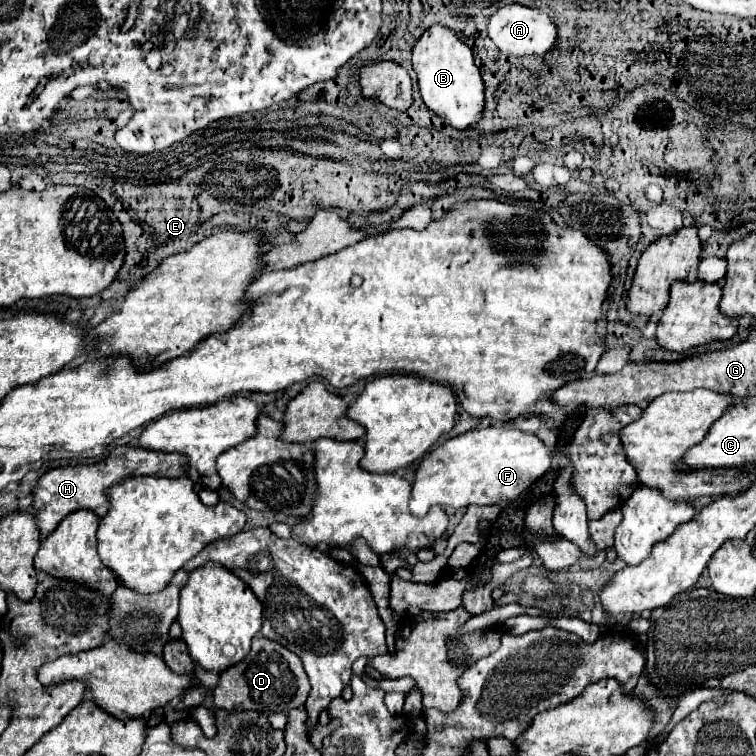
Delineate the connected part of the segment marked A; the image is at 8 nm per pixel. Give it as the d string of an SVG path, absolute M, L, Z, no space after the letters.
M506 5L506 7L498 9L490 17L488 37L496 43L496 47L502 53L516 55L516 57L528 57L528 55L544 57L556 47L556 41L558 41L556 25L550 21L550 17L538 9L530 9L524 5Z

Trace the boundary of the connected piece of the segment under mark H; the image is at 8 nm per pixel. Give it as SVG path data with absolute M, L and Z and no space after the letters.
M114 447L110 455L92 465L66 465L66 467L56 467L46 471L36 487L32 489L32 509L34 517L40 529L40 539L44 539L48 533L54 531L54 527L70 513L86 509L98 515L98 511L104 507L106 509L106 497L104 491L128 477L134 475L154 475L154 477L186 477L182 469L182 455L176 453L162 453L162 451L150 451L150 449L138 449L138 447Z

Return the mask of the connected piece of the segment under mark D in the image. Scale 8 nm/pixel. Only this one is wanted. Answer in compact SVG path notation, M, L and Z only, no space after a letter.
M254 637L248 657L220 673L220 681L214 687L214 709L232 711L258 711L258 713L288 713L302 707L308 699L310 683L302 669L300 657L288 651L284 645Z

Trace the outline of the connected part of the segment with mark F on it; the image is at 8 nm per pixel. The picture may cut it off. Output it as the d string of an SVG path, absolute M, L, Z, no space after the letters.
M502 425L472 429L438 445L420 461L412 483L410 513L422 517L434 505L462 509L468 505L500 505L516 501L550 469L550 461L548 447L536 435L506 429Z

